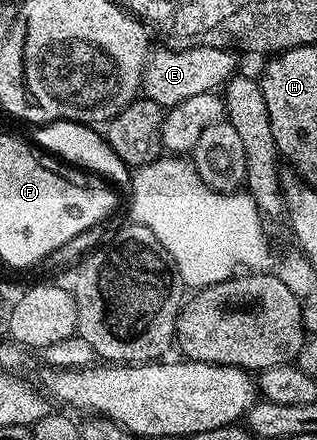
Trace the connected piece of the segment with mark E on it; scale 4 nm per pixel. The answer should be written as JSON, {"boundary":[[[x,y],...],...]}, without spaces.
{"boundary":[[[196,45],[182,47],[185,47],[182,51],[154,50],[145,64],[145,74],[141,77],[144,98],[155,101],[162,109],[179,105],[179,101],[187,101],[187,97],[199,97],[199,93],[224,88],[238,70],[232,50]]]}

